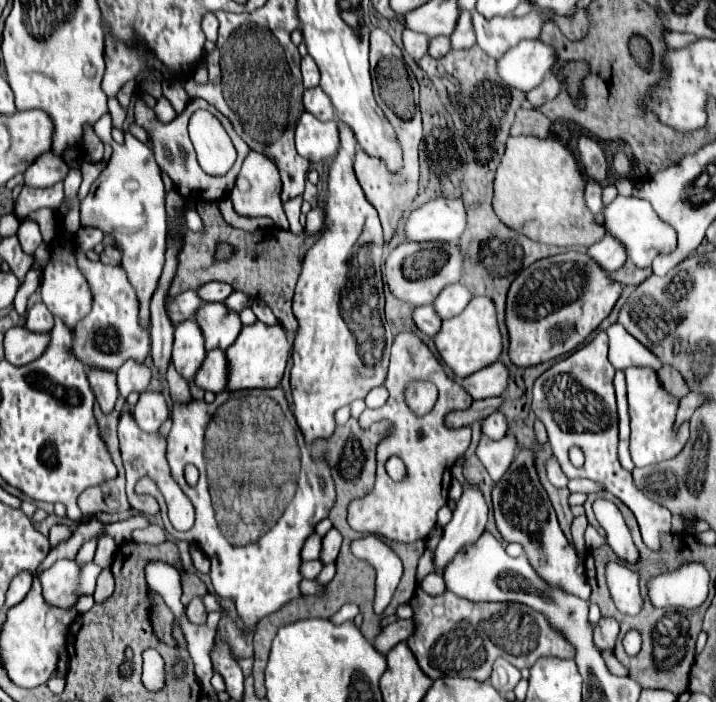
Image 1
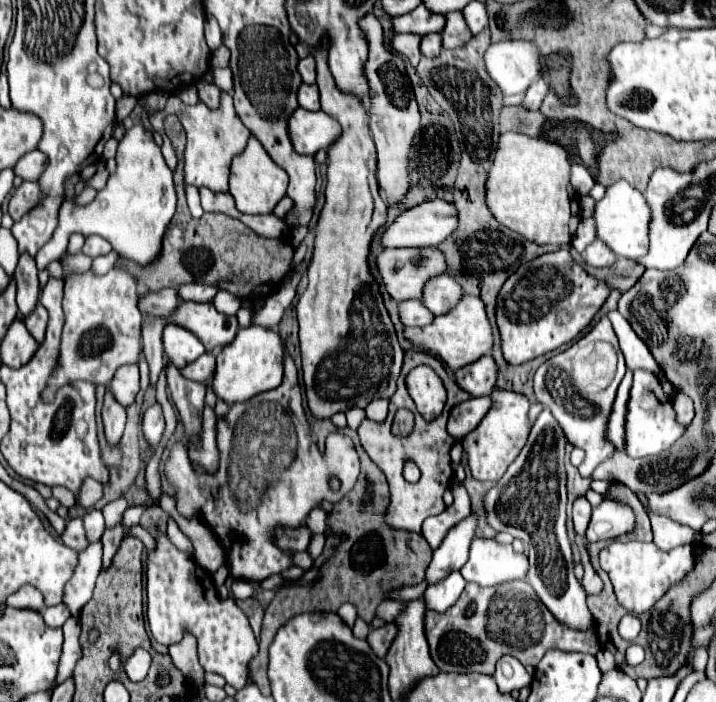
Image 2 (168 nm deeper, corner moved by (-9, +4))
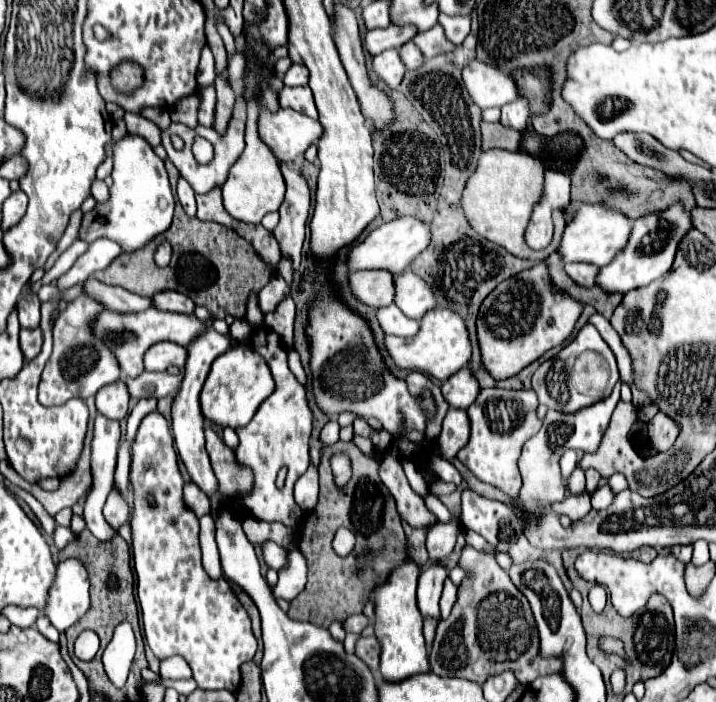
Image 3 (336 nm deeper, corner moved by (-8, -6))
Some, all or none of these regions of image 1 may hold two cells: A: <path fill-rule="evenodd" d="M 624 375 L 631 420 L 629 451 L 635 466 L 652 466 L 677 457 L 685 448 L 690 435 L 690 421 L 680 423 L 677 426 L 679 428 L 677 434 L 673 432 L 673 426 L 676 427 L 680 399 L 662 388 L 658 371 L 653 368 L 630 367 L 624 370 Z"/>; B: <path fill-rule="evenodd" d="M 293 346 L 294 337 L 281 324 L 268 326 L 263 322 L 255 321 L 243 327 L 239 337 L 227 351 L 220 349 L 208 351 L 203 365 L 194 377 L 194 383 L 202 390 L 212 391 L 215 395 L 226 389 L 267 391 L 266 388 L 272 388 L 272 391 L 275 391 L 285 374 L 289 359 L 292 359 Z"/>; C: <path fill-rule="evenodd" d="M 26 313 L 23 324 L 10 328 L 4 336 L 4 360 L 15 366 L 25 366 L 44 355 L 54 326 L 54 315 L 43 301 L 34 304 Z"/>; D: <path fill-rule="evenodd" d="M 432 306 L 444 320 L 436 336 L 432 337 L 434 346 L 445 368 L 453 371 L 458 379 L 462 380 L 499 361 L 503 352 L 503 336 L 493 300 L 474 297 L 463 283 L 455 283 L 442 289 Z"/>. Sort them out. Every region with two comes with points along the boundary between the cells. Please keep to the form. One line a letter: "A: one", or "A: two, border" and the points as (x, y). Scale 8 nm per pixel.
A: one
B: two, border (226, 351), (225, 358), (228, 361), (227, 388)
C: two, border (23, 323), (30, 331), (49, 333)
D: two, border (473, 296), (459, 313), (444, 320)

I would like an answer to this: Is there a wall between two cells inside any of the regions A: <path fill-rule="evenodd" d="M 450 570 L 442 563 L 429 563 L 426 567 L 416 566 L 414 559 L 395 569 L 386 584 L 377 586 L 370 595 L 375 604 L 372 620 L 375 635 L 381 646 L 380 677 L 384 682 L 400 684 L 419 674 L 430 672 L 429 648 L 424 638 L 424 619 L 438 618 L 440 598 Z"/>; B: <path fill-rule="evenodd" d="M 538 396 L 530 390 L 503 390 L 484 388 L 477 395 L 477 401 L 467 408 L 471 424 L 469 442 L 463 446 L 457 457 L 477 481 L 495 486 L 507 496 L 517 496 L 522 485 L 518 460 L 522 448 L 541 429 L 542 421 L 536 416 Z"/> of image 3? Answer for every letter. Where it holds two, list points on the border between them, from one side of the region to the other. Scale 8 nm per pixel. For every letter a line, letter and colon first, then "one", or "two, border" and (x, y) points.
A: two, border (421, 568), (417, 579), (415, 597), (418, 610), (424, 618)
B: one

